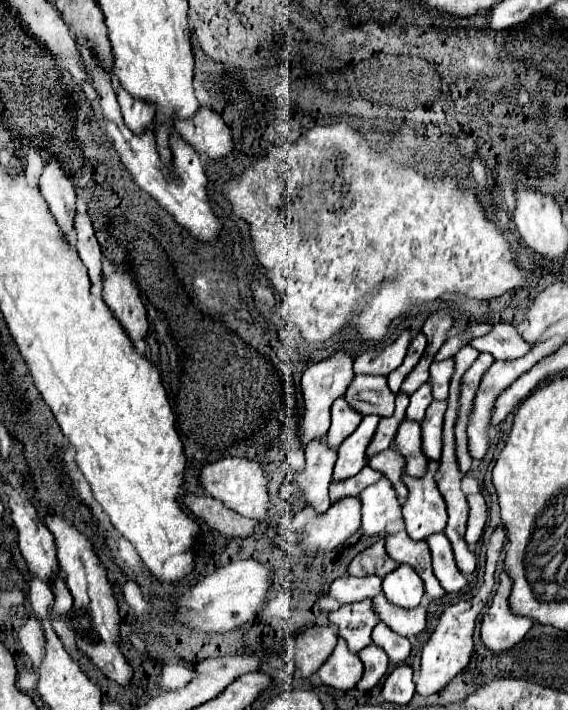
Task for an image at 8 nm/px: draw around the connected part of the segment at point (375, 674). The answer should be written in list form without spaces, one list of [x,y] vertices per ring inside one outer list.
[[[376,645],[364,647],[362,653],[358,653],[358,657],[364,663],[364,675],[362,675],[362,679],[358,681],[356,687],[360,691],[370,691],[380,681],[380,677],[386,673],[386,669],[388,669],[388,657]]]

